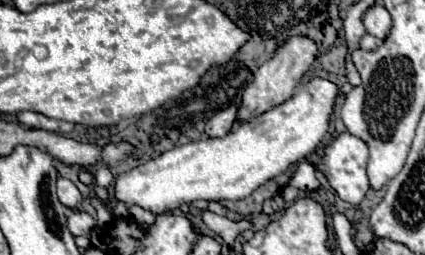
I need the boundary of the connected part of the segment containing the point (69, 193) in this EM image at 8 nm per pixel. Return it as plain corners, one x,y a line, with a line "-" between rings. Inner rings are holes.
59,178
59,180
57,180
57,196
59,196
61,204
65,204
65,206
69,206
69,208
73,208
75,204
81,202
81,192
79,192
77,186
75,186
71,180
67,180
67,178

